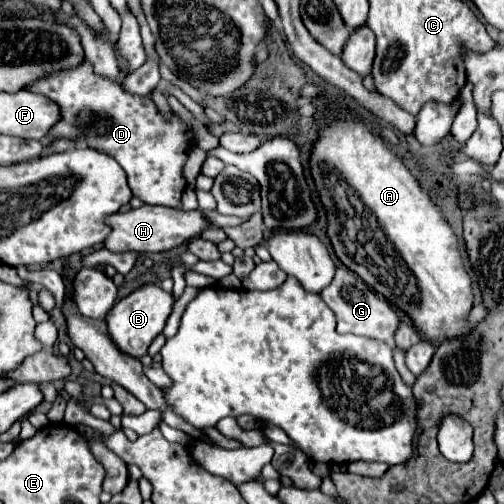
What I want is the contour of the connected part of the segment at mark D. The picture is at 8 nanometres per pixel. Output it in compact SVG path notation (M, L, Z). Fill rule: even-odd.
M84 60L80 66L76 66L72 70L56 72L56 74L32 84L28 90L48 96L62 110L62 120L48 134L50 140L58 138L58 136L64 136L70 140L82 138L82 146L86 144L88 148L106 152L124 168L124 172L128 174L128 186L130 186L132 194L136 198L140 198L144 204L182 208L182 192L186 188L186 180L182 176L182 166L188 158L188 150L194 146L194 136L190 132L190 126L186 122L182 122L176 114L170 122L166 122L150 98L130 96L128 92L122 90L122 84L96 76L88 60Z

